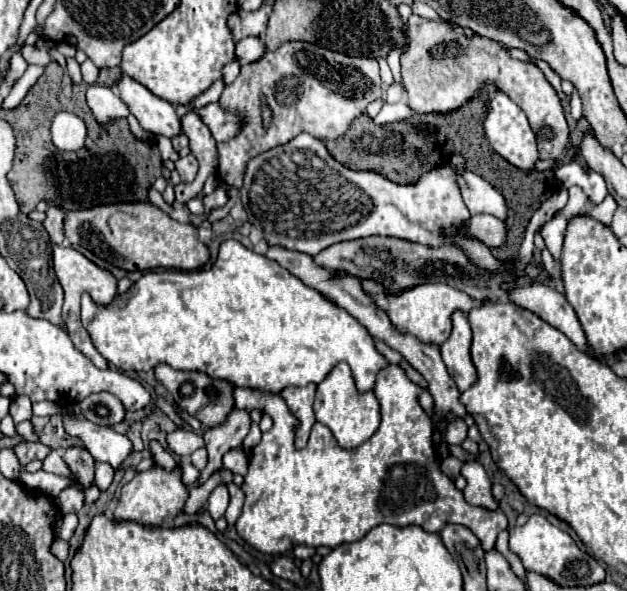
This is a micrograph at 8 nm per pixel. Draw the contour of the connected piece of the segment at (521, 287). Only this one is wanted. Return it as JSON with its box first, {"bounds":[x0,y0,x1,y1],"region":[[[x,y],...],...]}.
{"bounds":[511,276,589,352],"region":[[[525,276],[519,278],[511,290],[511,302],[517,306],[535,312],[541,320],[549,322],[553,328],[561,330],[581,352],[589,352],[587,338],[583,326],[567,302],[563,294],[545,286],[545,284],[531,284]]]}

